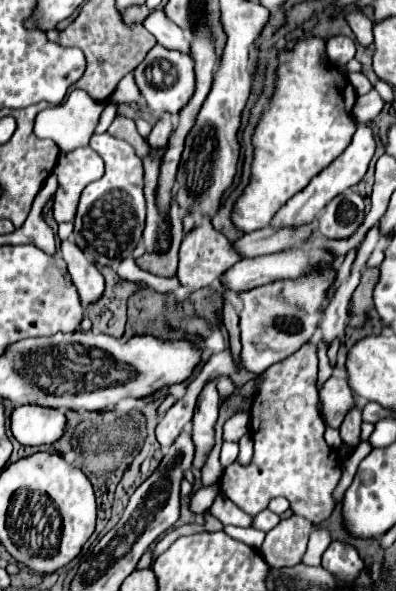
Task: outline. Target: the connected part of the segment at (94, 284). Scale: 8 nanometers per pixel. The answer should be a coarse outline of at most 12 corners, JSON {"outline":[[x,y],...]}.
{"outline":[[62,241],[62,259],[82,305],[96,303],[104,277],[72,241]]}

